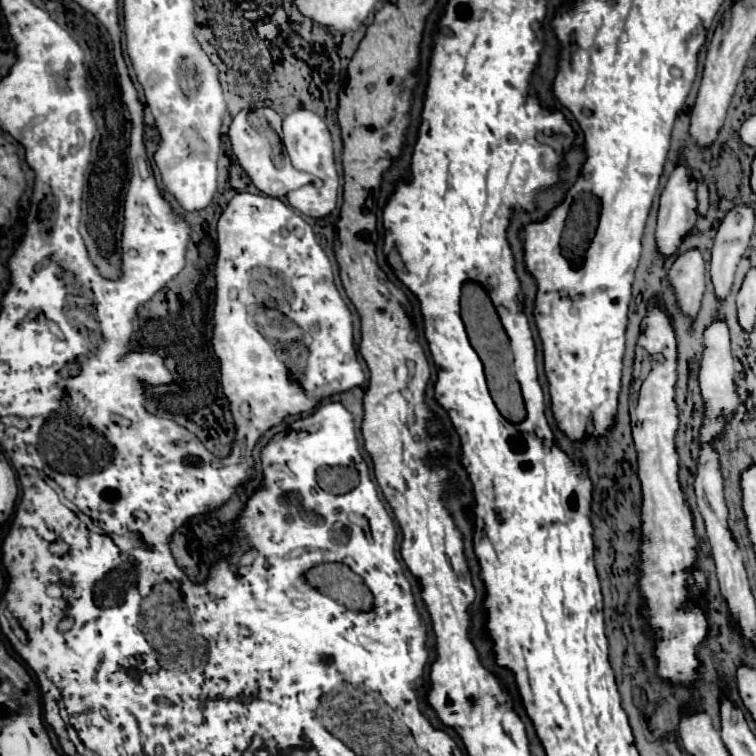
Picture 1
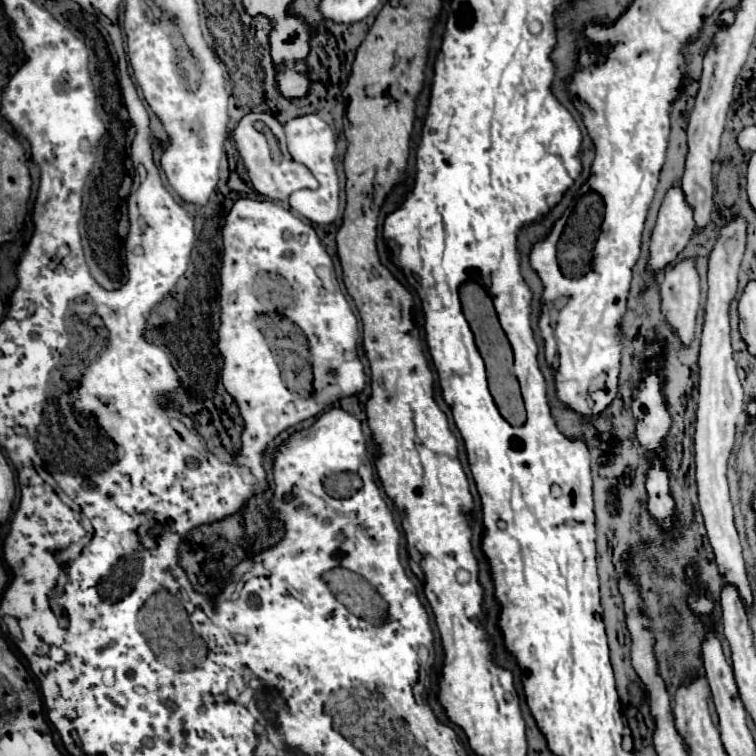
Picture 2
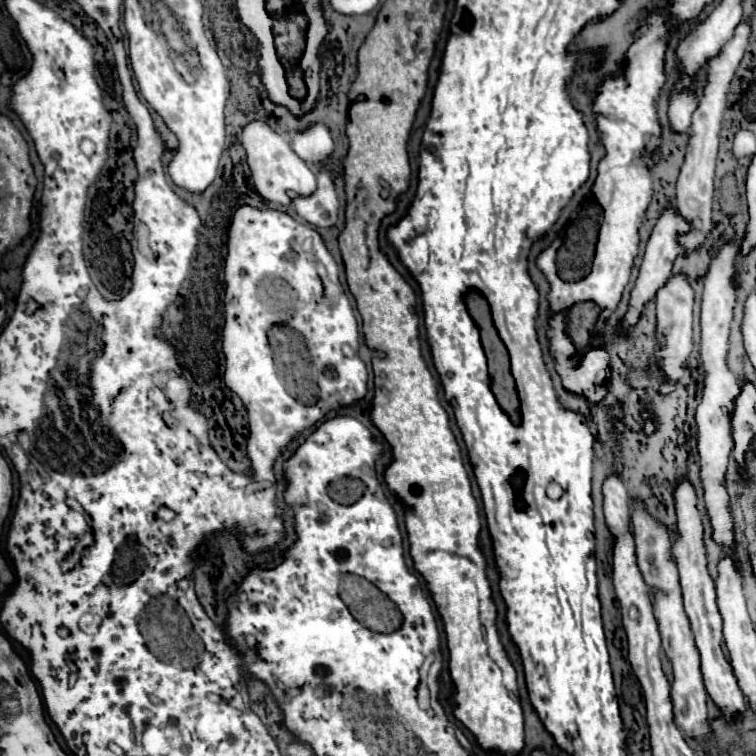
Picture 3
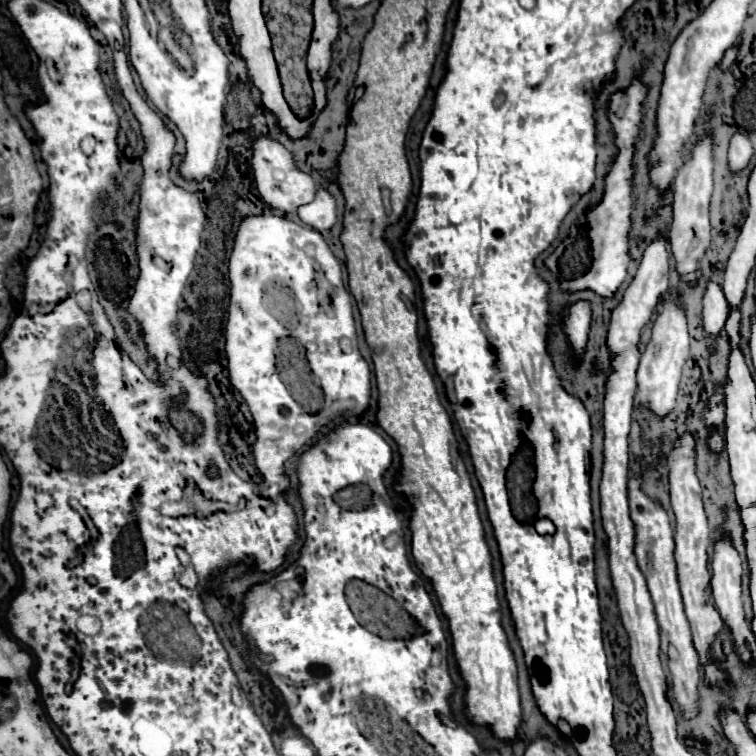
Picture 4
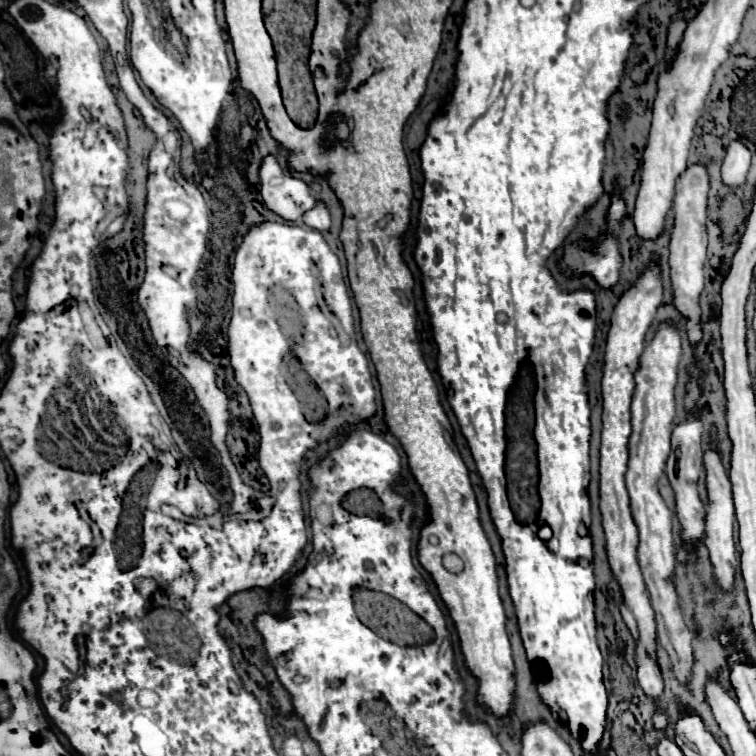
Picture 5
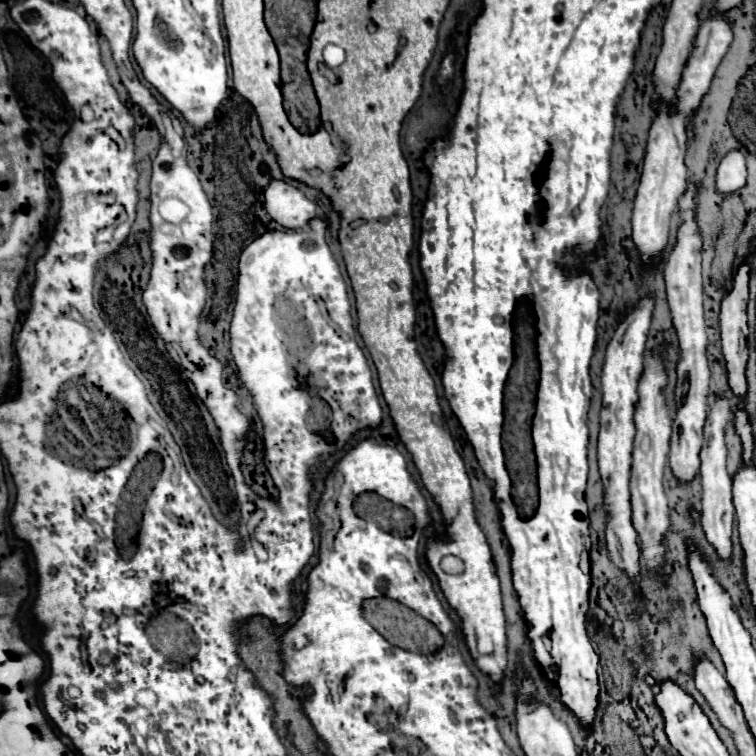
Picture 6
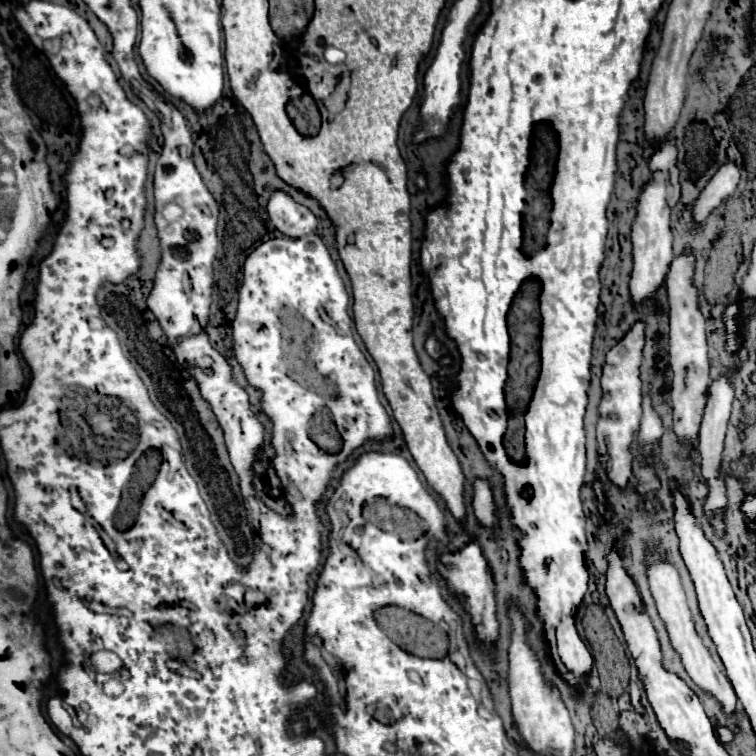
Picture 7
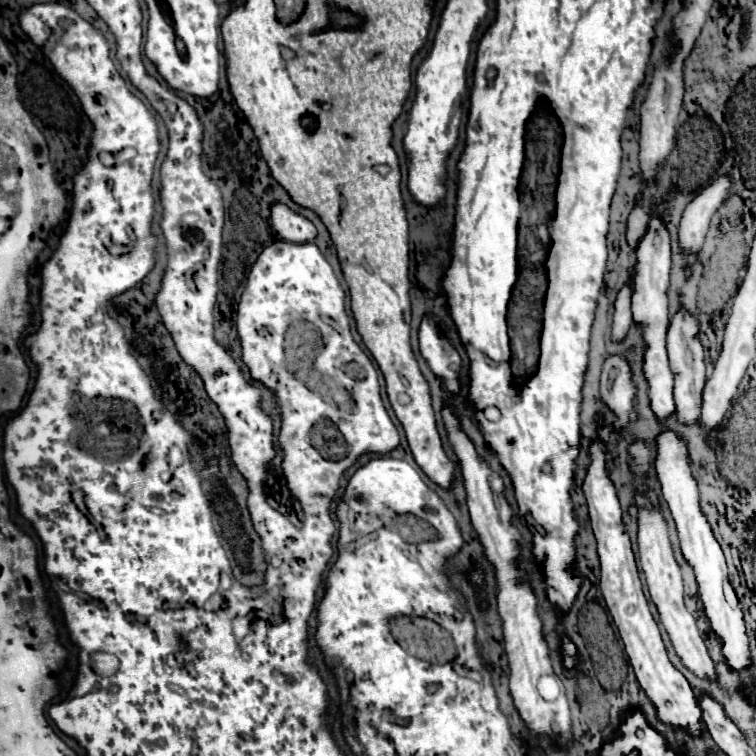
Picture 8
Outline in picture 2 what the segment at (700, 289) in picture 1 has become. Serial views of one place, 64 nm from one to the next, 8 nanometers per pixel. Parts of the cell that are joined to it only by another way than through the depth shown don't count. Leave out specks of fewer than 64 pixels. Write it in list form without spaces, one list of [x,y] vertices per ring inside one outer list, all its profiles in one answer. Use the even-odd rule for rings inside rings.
[[[684,258],[676,266],[672,266],[672,270],[668,268],[664,282],[660,284],[660,294],[662,294],[662,310],[668,322],[674,326],[680,340],[688,346],[694,338],[694,322],[700,306],[700,274],[698,274],[696,258]]]

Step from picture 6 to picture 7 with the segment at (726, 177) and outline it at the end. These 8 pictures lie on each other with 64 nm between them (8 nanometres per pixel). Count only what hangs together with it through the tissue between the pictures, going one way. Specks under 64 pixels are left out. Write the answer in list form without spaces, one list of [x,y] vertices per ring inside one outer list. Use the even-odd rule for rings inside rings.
[[[732,160],[724,162],[718,168],[718,172],[710,178],[710,182],[702,190],[702,194],[694,206],[694,220],[696,222],[704,222],[706,216],[718,204],[722,204],[726,198],[730,198],[736,192],[738,182],[740,182],[740,174],[742,174],[742,168]]]

